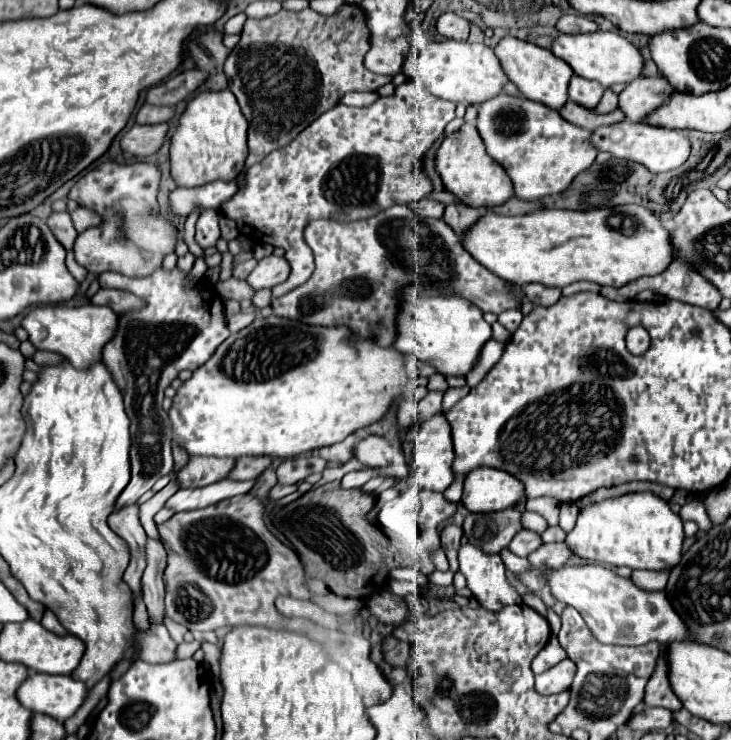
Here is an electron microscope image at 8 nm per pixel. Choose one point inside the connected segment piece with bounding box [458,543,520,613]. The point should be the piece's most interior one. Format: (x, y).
(485, 575)

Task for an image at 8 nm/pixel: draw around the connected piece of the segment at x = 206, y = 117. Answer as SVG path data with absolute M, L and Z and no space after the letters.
M224 89L218 93L198 93L188 101L180 125L172 137L170 161L172 177L180 187L202 187L212 181L234 181L248 157L246 147L248 123L240 113L236 97Z

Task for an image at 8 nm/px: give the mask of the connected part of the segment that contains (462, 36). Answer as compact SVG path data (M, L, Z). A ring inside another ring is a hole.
M442 15L436 23L436 29L442 37L456 39L456 41L466 41L468 31L470 31L470 23L466 19L456 17L456 15Z

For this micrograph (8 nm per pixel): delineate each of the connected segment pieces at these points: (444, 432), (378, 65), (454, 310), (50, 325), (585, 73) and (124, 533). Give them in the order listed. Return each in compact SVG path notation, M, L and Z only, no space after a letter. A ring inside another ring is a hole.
M442 413L422 423L420 431L414 437L414 447L416 447L414 475L418 477L420 485L424 489L444 493L454 481L452 473L454 449L452 449L450 425L446 423Z
M372 37L372 49L368 51L364 65L372 73L394 77L396 73L400 73L402 61L410 53L412 45L414 43L410 37L398 37L396 41L384 41L384 39Z
M404 289L396 313L396 341L394 347L406 355L430 363L436 371L444 375L466 375L484 343L492 337L492 327L484 321L482 311L474 303L450 295L450 297L422 297L416 289ZM402 305L402 307L400 307Z
M92 303L80 307L42 305L42 307L34 307L26 315L22 327L28 331L30 341L36 349L64 355L74 369L88 369L102 359L104 345L112 341L112 337L116 335L118 315L110 307L98 307Z
M594 31L594 33L578 33L578 35L560 33L552 41L552 53L558 59L566 61L578 77L598 81L606 89L614 83L630 83L642 73L640 51L632 43L628 43L622 35L610 31Z
M128 505L122 507L120 511L114 511L108 517L110 527L130 545L132 551L132 561L124 573L126 583L134 591L134 597L140 595L140 579L146 569L146 531L138 519L138 505Z

